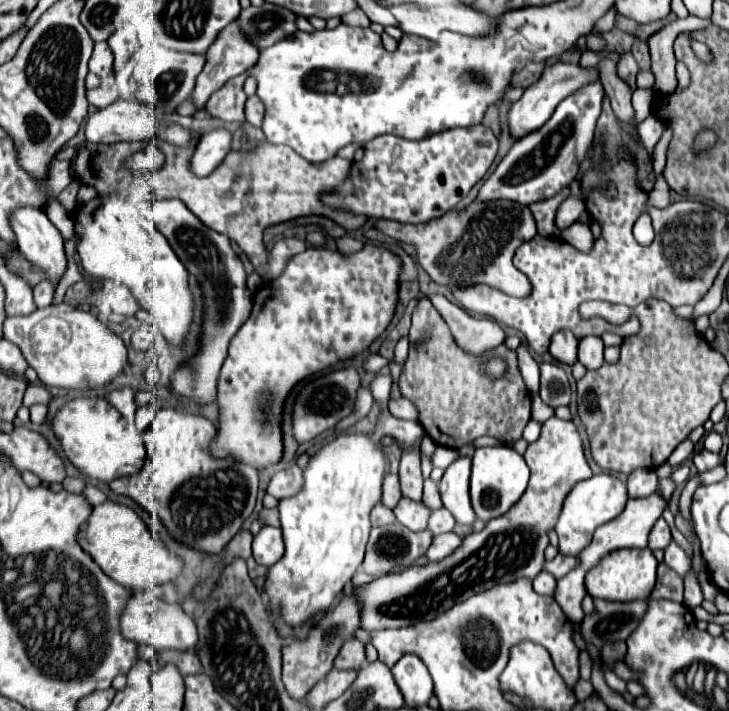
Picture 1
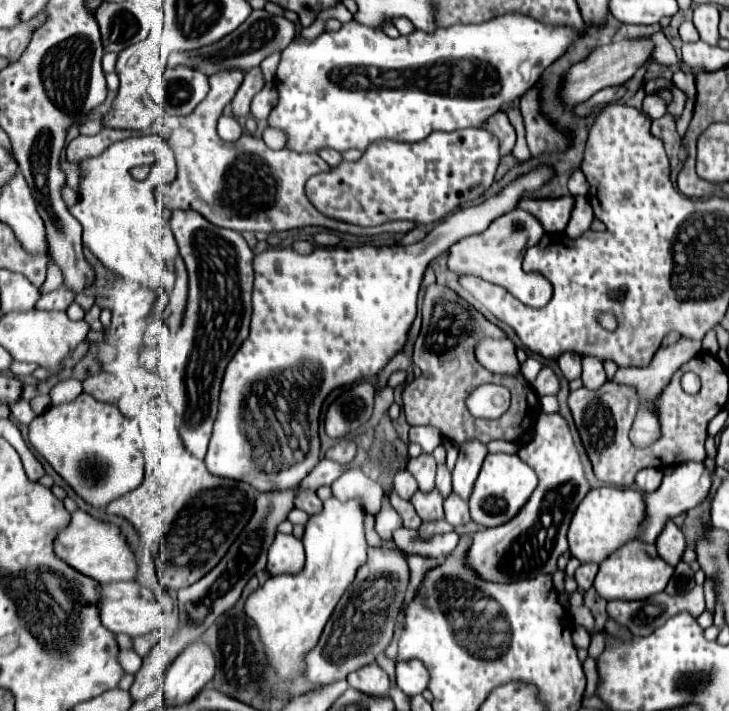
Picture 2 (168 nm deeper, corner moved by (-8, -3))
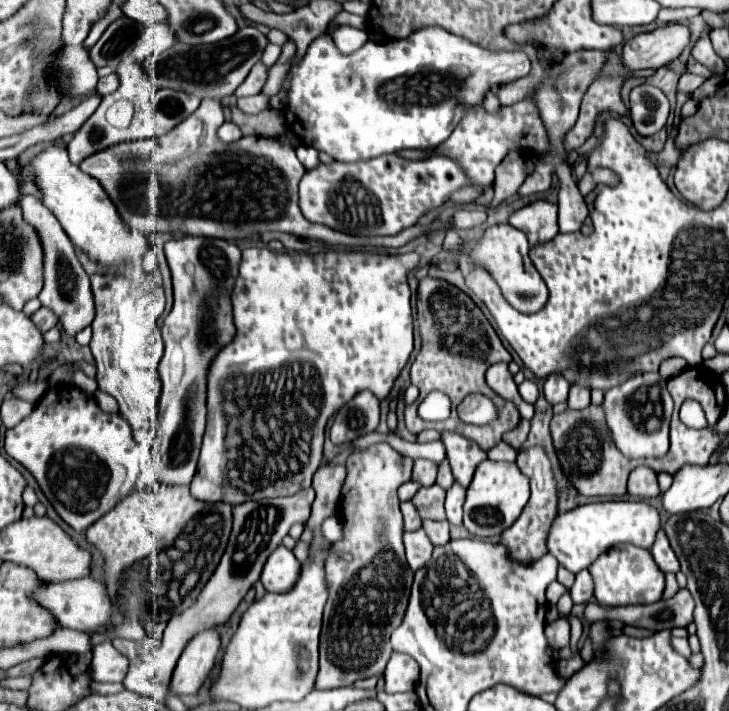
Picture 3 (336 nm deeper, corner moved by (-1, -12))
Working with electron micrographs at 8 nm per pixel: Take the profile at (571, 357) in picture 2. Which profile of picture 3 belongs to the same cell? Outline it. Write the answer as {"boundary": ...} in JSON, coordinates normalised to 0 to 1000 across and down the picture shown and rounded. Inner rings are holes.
{"boundary":[[[756,526],[748,540],[745,540],[745,554],[750,560],[753,568],[767,568],[778,563],[778,551],[781,551],[781,540],[772,529],[767,526]]]}

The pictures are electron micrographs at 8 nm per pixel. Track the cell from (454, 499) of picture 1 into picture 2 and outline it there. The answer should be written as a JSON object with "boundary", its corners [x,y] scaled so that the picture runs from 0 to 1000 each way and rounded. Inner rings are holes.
{"boundary":[[[636,623],[631,629],[631,640],[628,640],[626,657],[620,662],[620,685],[631,702],[636,702],[636,705],[645,702],[650,677],[658,665],[667,637],[669,637],[667,626],[661,626],[661,623]]]}

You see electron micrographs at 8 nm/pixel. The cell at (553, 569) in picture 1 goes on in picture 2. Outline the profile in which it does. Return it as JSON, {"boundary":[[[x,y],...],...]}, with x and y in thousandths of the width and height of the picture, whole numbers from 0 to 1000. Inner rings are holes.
{"boundary":[[[798,792],[798,795],[790,800],[787,814],[790,814],[790,820],[793,820],[796,828],[809,828],[818,806],[820,806],[820,795],[818,795],[818,792]]]}

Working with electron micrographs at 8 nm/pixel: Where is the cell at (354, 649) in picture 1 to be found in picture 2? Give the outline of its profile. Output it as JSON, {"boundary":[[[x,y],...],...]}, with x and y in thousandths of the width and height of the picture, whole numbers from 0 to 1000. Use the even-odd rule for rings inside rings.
{"boundary":[[[513,932],[494,938],[477,949],[477,961],[505,977],[529,977],[532,975],[532,949]]]}

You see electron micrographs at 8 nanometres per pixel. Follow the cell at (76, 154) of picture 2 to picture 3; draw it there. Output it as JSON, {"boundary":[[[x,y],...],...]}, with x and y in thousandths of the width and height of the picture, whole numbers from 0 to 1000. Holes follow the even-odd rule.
{"boundary":[[[276,141],[276,149],[248,174],[229,188],[213,194],[213,217],[202,208],[202,197],[158,203],[130,219],[114,225],[111,239],[128,248],[152,284],[158,287],[166,309],[185,326],[237,326],[237,329],[273,329],[289,335],[325,338],[358,326],[396,326],[410,335],[440,338],[460,346],[553,346],[578,326],[588,326],[602,315],[567,318],[545,332],[531,335],[490,335],[471,326],[460,326],[449,318],[421,312],[410,293],[407,262],[418,245],[416,231],[405,219],[405,208],[377,194],[350,191],[347,205],[306,203],[298,194],[300,172],[306,172],[306,155],[300,141]],[[196,217],[196,219],[193,219]],[[215,219],[215,225],[213,225]],[[185,222],[185,225],[182,225]],[[193,225],[210,231],[191,231]],[[207,245],[218,256],[218,287],[224,293],[207,298]]]}

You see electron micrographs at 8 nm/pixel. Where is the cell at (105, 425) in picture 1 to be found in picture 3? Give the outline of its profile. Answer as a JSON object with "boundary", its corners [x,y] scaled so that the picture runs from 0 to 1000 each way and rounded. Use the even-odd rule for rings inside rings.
{"boundary":[[[84,537],[67,546],[64,554],[48,568],[48,577],[7,610],[7,636],[45,667],[64,703],[73,709],[75,720],[103,748],[117,748],[182,689],[191,669],[191,655],[177,650],[182,641],[180,624],[185,622],[177,594],[166,582],[141,579],[125,554],[95,537]]]}

